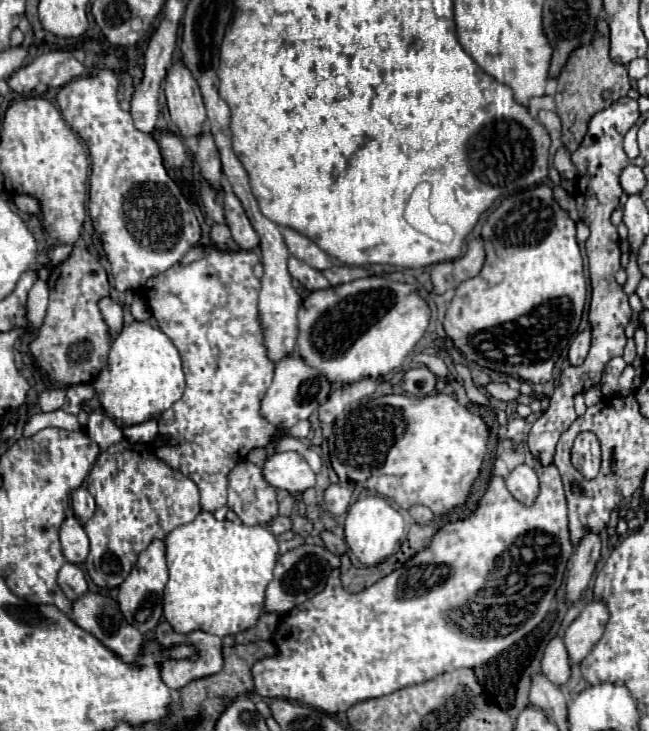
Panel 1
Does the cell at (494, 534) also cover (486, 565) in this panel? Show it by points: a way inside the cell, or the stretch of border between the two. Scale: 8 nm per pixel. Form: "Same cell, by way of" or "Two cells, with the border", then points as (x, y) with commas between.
Same cell, by way of (484, 547)

